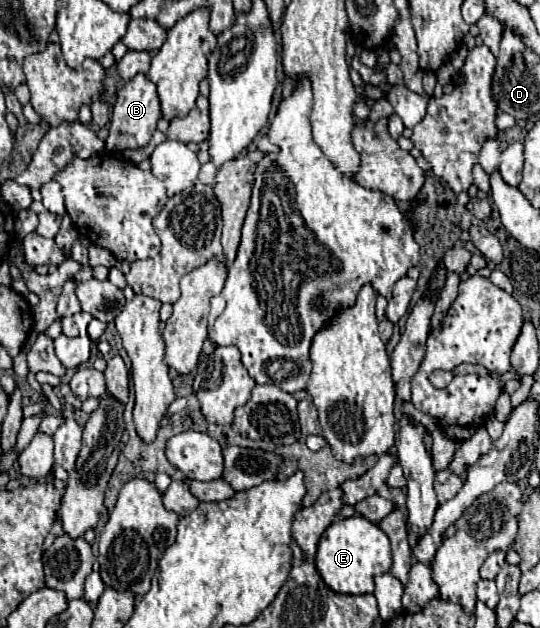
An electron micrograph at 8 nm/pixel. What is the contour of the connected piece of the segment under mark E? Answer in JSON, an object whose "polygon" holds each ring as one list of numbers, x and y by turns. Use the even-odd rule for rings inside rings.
{"polygon":[[364,517,334,521,322,535,316,553,316,569,330,589,336,593,362,595,374,591,374,577,390,571,392,551,386,533]]}

